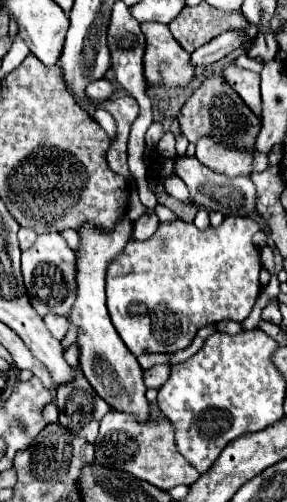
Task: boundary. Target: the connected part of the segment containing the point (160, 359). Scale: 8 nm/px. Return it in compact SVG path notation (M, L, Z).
M139 355L137 357L139 365L143 371L147 371L151 365L157 365L157 363L167 363L167 355Z

